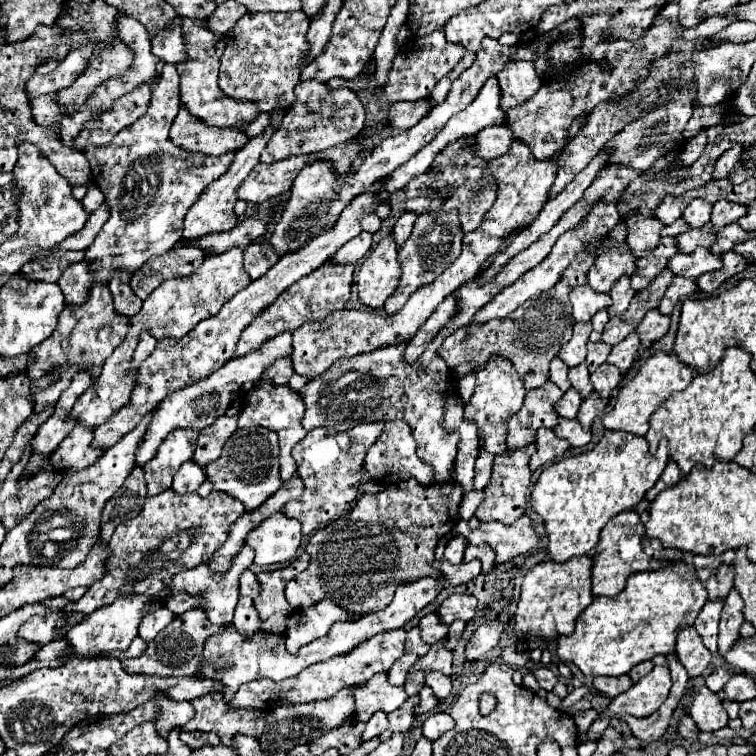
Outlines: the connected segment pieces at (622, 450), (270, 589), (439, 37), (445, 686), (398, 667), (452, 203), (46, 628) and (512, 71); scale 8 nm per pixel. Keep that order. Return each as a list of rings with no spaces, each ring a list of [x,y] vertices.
[[[605,432],[601,442],[587,454],[579,454],[575,458],[563,458],[559,462],[553,462],[551,466],[543,468],[533,492],[531,492],[531,508],[541,516],[547,536],[549,536],[549,556],[553,562],[567,562],[573,556],[589,554],[595,544],[599,542],[601,528],[619,512],[631,510],[637,506],[645,492],[653,488],[653,484],[659,480],[663,468],[669,462],[668,441],[664,437],[659,442],[657,452],[651,456],[649,446],[641,436],[629,436],[627,432]]]
[[[303,552],[293,564],[275,572],[261,572],[257,580],[261,584],[261,596],[253,602],[261,618],[261,630],[267,634],[285,632],[285,620],[293,610],[285,600],[285,584],[309,566],[309,554]]]
[[[443,30],[423,36],[421,40],[405,42],[393,60],[393,68],[389,72],[389,84],[385,86],[385,98],[393,104],[429,98],[435,84],[455,68],[455,64],[463,58],[463,54],[465,54],[465,48],[457,48],[457,44],[449,44],[445,40]]]
[[[429,672],[427,674],[427,686],[435,692],[439,700],[445,700],[451,694],[451,678],[441,672]]]
[[[403,654],[403,656],[391,666],[391,670],[387,672],[387,674],[389,674],[389,684],[393,684],[393,686],[403,686],[403,684],[405,684],[405,678],[407,678],[407,674],[409,674],[409,670],[411,670],[411,666],[413,666],[417,660],[419,660],[417,654]]]
[[[459,188],[451,198],[441,202],[441,210],[449,212],[457,208],[461,230],[463,234],[467,234],[467,232],[473,232],[481,224],[485,212],[493,206],[495,198],[497,198],[495,188],[487,188],[485,192],[481,192],[481,196],[473,196],[473,192],[465,192],[463,188]]]
[[[49,612],[49,616],[33,616],[33,620],[29,620],[27,624],[21,626],[19,636],[29,642],[49,644],[53,640],[53,636],[57,632],[61,632],[57,628],[57,620],[61,620],[61,612]]]
[[[533,62],[509,64],[509,68],[499,72],[497,80],[501,88],[501,110],[503,112],[525,104],[543,84],[541,76],[535,72]]]

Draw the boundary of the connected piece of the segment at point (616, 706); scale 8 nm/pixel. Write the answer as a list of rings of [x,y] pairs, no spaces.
[[[655,666],[641,682],[633,684],[627,692],[613,698],[613,702],[601,712],[601,718],[589,728],[589,734],[603,734],[609,726],[609,712],[611,714],[631,714],[635,718],[651,716],[669,696],[671,690],[671,676],[667,666]]]

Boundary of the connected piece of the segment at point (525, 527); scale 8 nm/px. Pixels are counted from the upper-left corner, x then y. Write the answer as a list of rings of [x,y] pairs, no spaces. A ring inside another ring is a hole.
[[[527,514],[509,526],[503,522],[485,524],[483,540],[495,550],[497,564],[503,564],[519,554],[525,554],[539,544],[539,538]]]

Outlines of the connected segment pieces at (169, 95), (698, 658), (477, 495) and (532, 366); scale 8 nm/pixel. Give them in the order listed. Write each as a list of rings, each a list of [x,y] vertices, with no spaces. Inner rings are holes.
[[[133,18],[117,20],[117,28],[111,34],[109,44],[123,42],[135,52],[133,64],[125,76],[115,76],[99,84],[83,106],[73,114],[63,114],[65,110],[57,104],[55,94],[37,96],[31,100],[33,120],[40,125],[48,122],[63,124],[63,144],[75,148],[75,138],[81,134],[85,124],[95,116],[107,112],[117,98],[133,92],[141,84],[151,86],[149,110],[133,124],[123,128],[109,144],[95,146],[87,144],[83,154],[91,164],[93,184],[103,192],[105,204],[109,206],[109,220],[103,224],[97,240],[85,250],[85,260],[67,268],[57,280],[65,294],[65,302],[81,306],[89,298],[89,290],[95,284],[109,284],[115,272],[137,272],[151,258],[169,252],[183,232],[183,218],[187,210],[199,200],[203,190],[215,182],[223,172],[227,172],[235,152],[223,156],[207,156],[197,152],[185,152],[177,148],[169,138],[169,128],[179,112],[179,74],[175,66],[165,66],[165,74],[157,74],[157,57],[151,52],[151,40],[143,24]],[[121,258],[121,260],[111,260]],[[93,266],[93,268],[91,268]]]
[[[687,626],[679,632],[675,656],[683,664],[683,668],[687,670],[689,678],[703,676],[703,672],[707,670],[707,666],[711,664],[711,658],[713,658],[709,654],[709,650],[701,644],[701,638],[697,636],[693,626]]]
[[[471,490],[469,494],[465,494],[463,496],[463,502],[461,502],[461,508],[459,508],[461,520],[469,520],[475,514],[477,506],[483,502],[483,498],[485,498],[485,492],[483,490]]]
[[[585,250],[575,256],[575,260],[567,266],[567,270],[561,274],[559,282],[553,288],[549,288],[547,292],[541,292],[533,300],[527,300],[521,308],[509,314],[509,318],[491,320],[489,324],[485,324],[485,328],[477,328],[477,324],[471,324],[471,326],[463,326],[455,330],[439,346],[441,358],[445,360],[450,369],[462,363],[470,363],[475,368],[479,368],[491,356],[499,354],[513,362],[519,376],[523,376],[527,390],[539,388],[541,384],[549,380],[549,364],[557,356],[559,348],[571,338],[571,332],[573,332],[575,322],[571,314],[569,292],[575,286],[587,284],[587,272],[593,266],[593,262],[595,262],[595,254]]]

